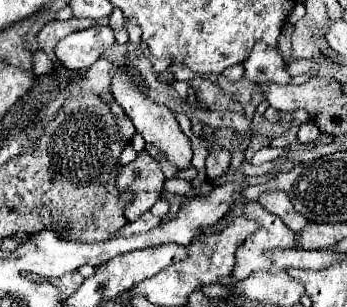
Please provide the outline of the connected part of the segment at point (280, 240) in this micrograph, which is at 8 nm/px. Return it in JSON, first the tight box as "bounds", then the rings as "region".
{"bounds":[233,195,299,279],"region":[[[239,195],[239,203],[235,205],[245,205],[247,215],[259,221],[261,229],[255,231],[255,235],[251,235],[251,239],[247,239],[243,247],[239,247],[233,277],[247,279],[247,275],[255,271],[267,271],[271,267],[271,259],[265,255],[269,249],[275,247],[299,249],[295,235],[287,229],[287,225],[279,217],[267,213],[257,201],[247,201],[243,195]]]}

